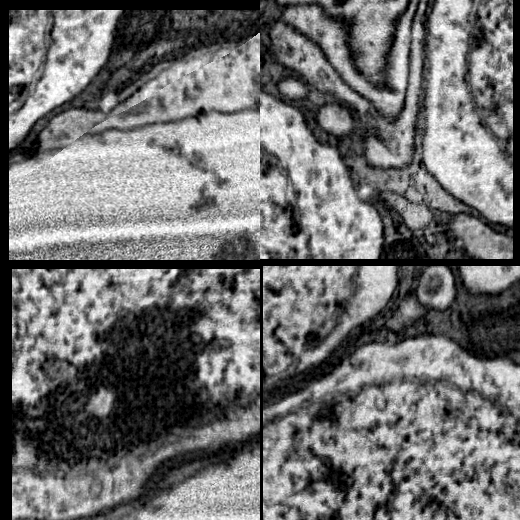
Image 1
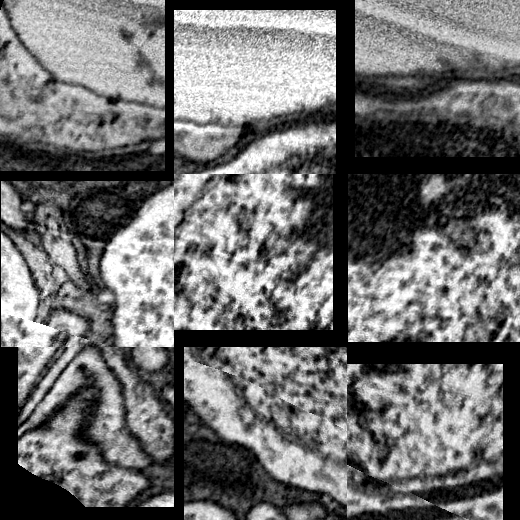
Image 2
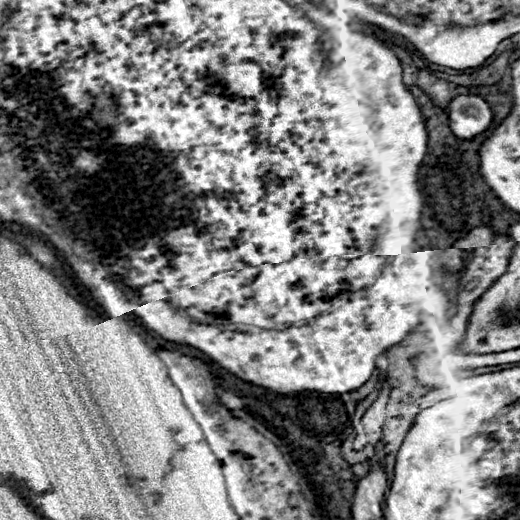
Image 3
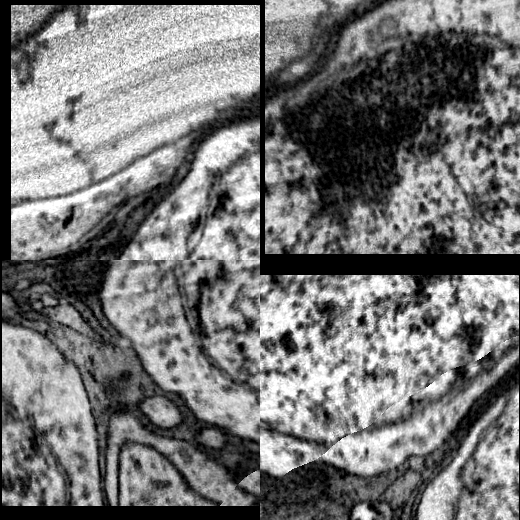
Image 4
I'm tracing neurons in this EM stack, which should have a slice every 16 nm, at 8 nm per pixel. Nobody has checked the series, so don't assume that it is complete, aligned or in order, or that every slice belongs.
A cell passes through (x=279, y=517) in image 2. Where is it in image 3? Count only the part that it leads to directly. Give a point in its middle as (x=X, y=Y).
(x=469, y=116)

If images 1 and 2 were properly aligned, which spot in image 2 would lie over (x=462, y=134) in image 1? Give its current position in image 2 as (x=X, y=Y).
(x=18, y=325)

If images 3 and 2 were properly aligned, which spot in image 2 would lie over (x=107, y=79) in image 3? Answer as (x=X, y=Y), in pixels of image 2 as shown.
(x=484, y=253)

